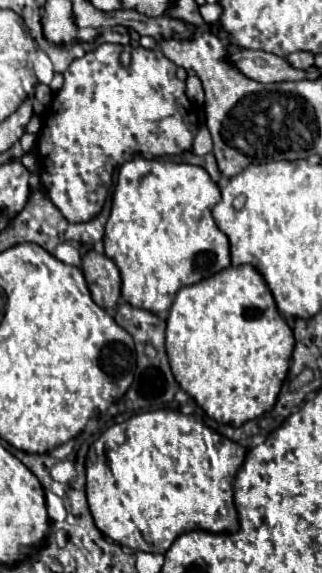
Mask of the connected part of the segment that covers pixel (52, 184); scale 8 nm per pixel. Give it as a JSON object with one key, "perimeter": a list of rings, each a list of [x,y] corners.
{"perimeter":[[[102,43],[94,51],[88,51],[84,57],[74,59],[64,71],[64,87],[54,95],[48,117],[42,125],[38,139],[38,157],[44,159],[42,191],[46,197],[70,219],[72,223],[84,223],[92,219],[102,209],[108,189],[112,185],[112,175],[118,165],[134,155],[180,155],[184,153],[196,133],[198,117],[192,113],[192,103],[186,97],[186,83],[176,77],[176,65],[170,63],[160,49],[132,49],[130,65],[120,63],[122,45]]]}

